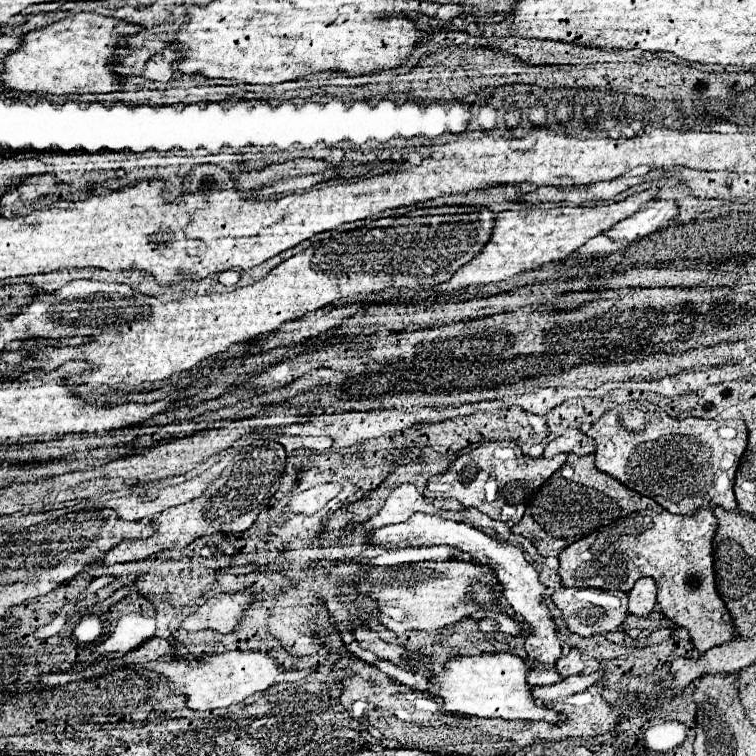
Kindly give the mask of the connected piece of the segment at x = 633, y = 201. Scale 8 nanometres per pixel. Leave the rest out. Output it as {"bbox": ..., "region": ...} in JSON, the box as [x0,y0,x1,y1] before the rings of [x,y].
{"bbox":[435,189,657,293],"region":[[[649,189],[643,193],[635,193],[619,203],[609,205],[597,205],[597,207],[553,207],[553,209],[523,209],[523,211],[503,211],[497,213],[493,235],[489,237],[489,243],[475,255],[465,267],[461,267],[449,281],[435,287],[437,293],[451,293],[463,287],[477,287],[487,283],[499,283],[509,281],[513,275],[537,269],[545,263],[561,261],[575,253],[581,245],[585,245],[589,239],[597,237],[599,233],[607,231],[621,219],[633,215],[639,207],[653,201],[653,195],[657,189]]]}

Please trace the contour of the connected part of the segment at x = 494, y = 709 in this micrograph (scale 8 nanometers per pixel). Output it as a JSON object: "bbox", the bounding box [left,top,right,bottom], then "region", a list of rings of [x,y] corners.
{"bbox":[429,653,565,723],"region":[[[481,653],[473,657],[455,657],[443,665],[441,673],[429,675],[429,685],[437,685],[445,711],[475,717],[501,717],[501,719],[543,719],[555,723],[565,719],[557,711],[537,705],[531,697],[527,683],[531,667],[525,659],[511,653]]]}

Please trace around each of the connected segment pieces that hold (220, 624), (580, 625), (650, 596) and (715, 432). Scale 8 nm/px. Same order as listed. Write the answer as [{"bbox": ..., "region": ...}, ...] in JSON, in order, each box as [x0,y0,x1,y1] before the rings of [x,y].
[{"bbox":[181,591,255,635],"region":[[[239,591],[239,593],[219,593],[211,597],[201,609],[187,619],[183,619],[181,627],[187,631],[201,631],[201,629],[213,629],[223,635],[233,633],[235,627],[239,625],[239,619],[243,611],[253,603],[255,595],[249,591]]]},{"bbox":[551,587,627,637],"region":[[[559,587],[551,593],[551,601],[561,611],[561,617],[571,633],[577,633],[579,637],[591,637],[591,635],[605,635],[613,629],[617,629],[627,613],[625,607],[625,593],[621,591],[601,591],[601,589],[565,589]]]},{"bbox":[629,577,657,617],"region":[[[641,577],[629,591],[629,613],[637,617],[649,617],[657,601],[657,585],[651,577]]]},{"bbox":[587,409,747,515],"region":[[[609,409],[587,435],[597,443],[593,457],[599,471],[651,497],[669,513],[693,515],[691,511],[709,507],[737,509],[733,481],[747,445],[747,427],[741,419],[729,419],[723,425],[713,419],[695,419],[693,425],[613,425],[613,409]]]}]

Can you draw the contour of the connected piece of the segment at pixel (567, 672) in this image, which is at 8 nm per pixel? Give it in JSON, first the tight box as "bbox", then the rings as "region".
{"bbox":[557,649,585,677],"region":[[[571,649],[567,655],[563,655],[559,661],[557,661],[557,671],[561,677],[571,677],[571,675],[579,675],[583,673],[585,665],[581,661],[581,655],[579,655],[579,649]]]}

